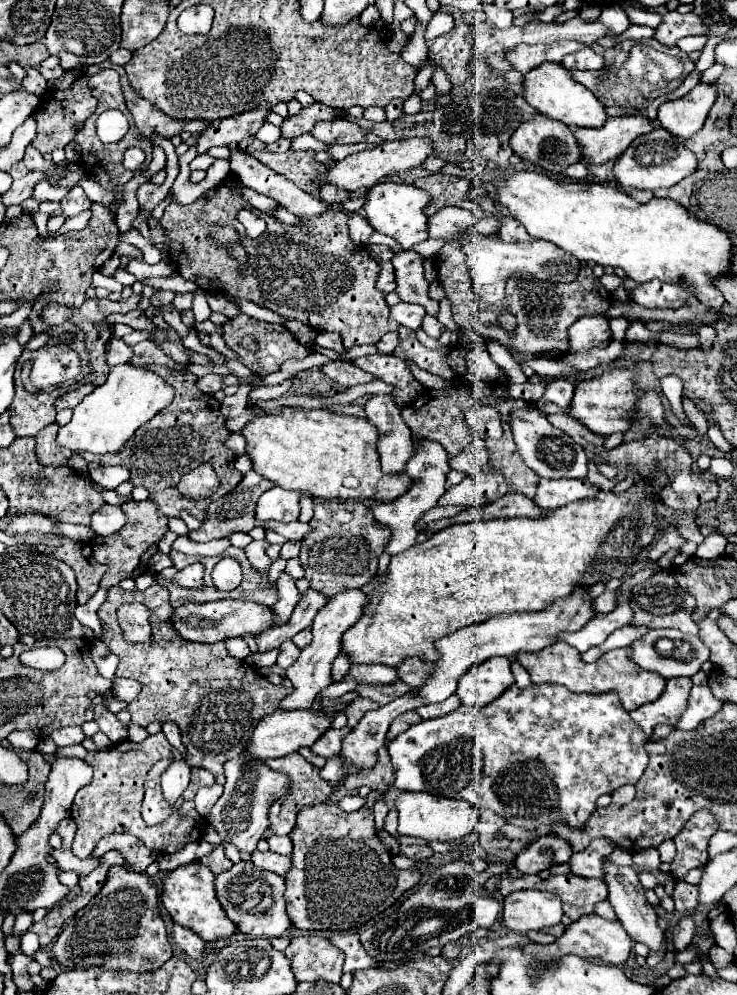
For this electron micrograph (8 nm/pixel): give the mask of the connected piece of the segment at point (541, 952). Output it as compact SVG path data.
M590 915L590 917L582 917L576 923L572 923L564 931L564 935L560 939L556 939L554 943L550 943L550 945L534 943L534 945L522 947L522 951L526 951L528 955L536 957L542 963L552 963L554 957L560 959L564 955L578 955L578 957L584 957L586 961L594 959L594 961L604 963L604 965L622 965L630 957L632 945L634 945L634 941L630 939L630 935L624 931L624 927L618 921L610 923L598 915Z

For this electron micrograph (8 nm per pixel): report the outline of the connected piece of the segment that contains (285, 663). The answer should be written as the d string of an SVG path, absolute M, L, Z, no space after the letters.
M285 641L279 647L280 654L277 658L276 664L282 667L283 669L287 669L290 667L296 659L298 659L301 650L298 649L292 641Z

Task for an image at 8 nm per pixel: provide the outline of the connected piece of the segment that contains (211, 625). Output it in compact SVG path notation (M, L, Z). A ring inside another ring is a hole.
M222 599L214 603L186 603L174 609L170 623L178 631L178 635L184 641L194 641L194 643L216 643L224 641L230 637L242 637L246 633L258 635L266 627L272 627L272 609L252 603L252 601L234 601L234 599Z

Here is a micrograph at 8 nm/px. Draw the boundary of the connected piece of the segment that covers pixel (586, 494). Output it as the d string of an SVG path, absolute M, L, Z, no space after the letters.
M558 479L558 481L540 481L536 491L536 505L542 505L546 511L554 511L574 501L586 501L596 497L600 489L586 479Z

